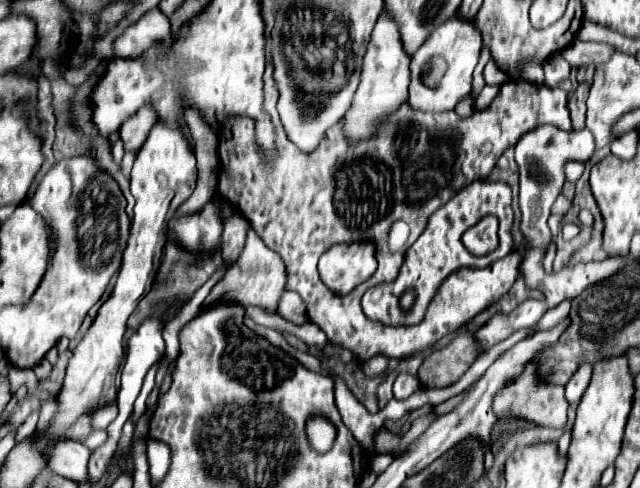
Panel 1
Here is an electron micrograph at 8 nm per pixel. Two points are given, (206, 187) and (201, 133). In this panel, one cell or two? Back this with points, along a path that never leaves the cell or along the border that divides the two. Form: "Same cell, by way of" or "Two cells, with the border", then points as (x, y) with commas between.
Same cell, by way of (206, 160)

